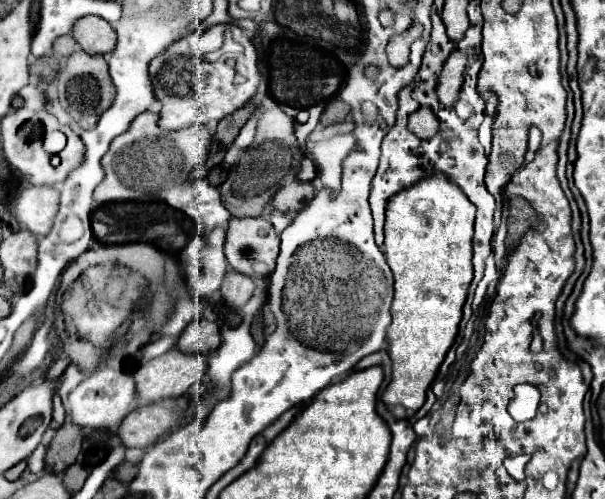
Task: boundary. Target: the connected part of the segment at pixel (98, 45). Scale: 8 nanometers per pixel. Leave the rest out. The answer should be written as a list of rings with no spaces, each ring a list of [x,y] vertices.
[[[83,17],[73,27],[73,37],[89,55],[111,53],[117,45],[117,35],[113,27],[101,17]]]

